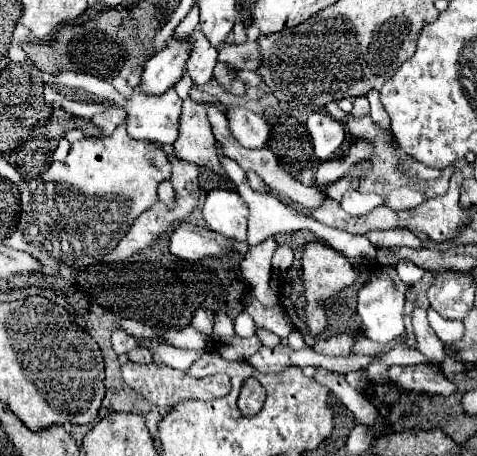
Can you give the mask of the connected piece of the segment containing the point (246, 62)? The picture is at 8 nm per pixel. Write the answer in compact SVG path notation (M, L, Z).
M247 41L243 45L223 45L219 49L219 63L225 63L233 69L249 69L255 71L261 63L261 55L255 41Z

